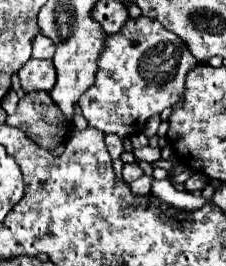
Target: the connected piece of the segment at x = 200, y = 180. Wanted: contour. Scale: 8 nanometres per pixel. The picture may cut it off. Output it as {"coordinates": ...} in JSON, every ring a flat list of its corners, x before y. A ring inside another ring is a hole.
{"coordinates":[[196,172,185,182,185,189,188,192,193,192,196,190,203,190,209,183,209,178]]}

